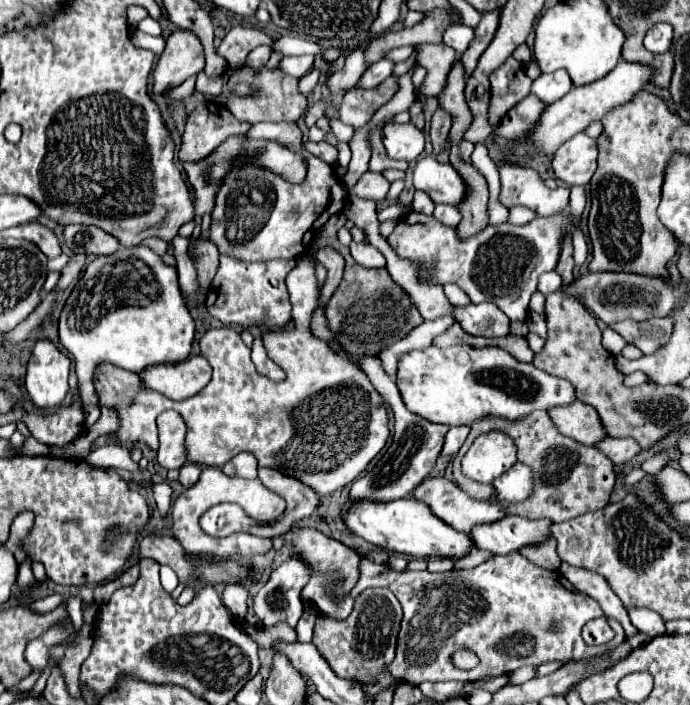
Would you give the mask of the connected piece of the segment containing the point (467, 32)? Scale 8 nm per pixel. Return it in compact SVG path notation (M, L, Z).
M458 24L458 26L450 26L444 32L444 40L442 42L452 46L458 54L462 54L470 46L472 38L474 38L474 28L466 26L466 24Z

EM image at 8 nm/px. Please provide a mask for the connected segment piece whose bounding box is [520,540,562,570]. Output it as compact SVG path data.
M548 540L546 544L542 546L528 546L528 548L522 548L520 554L524 554L530 562L538 564L540 568L546 568L546 570L558 570L560 568L560 558L556 554L556 540Z

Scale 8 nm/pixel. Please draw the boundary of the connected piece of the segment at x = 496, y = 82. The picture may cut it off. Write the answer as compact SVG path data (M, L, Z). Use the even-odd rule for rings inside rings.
M512 56L490 74L490 88L492 88L492 100L490 100L490 110L488 118L490 124L496 128L504 114L518 104L522 98L530 94L530 84L532 80L526 76L526 66L514 60Z

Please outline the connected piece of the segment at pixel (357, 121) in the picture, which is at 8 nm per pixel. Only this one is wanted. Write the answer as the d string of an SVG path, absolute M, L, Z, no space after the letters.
M388 76L378 88L350 88L344 94L342 106L340 106L340 120L362 128L370 122L374 112L384 106L394 94L398 92L398 76Z

